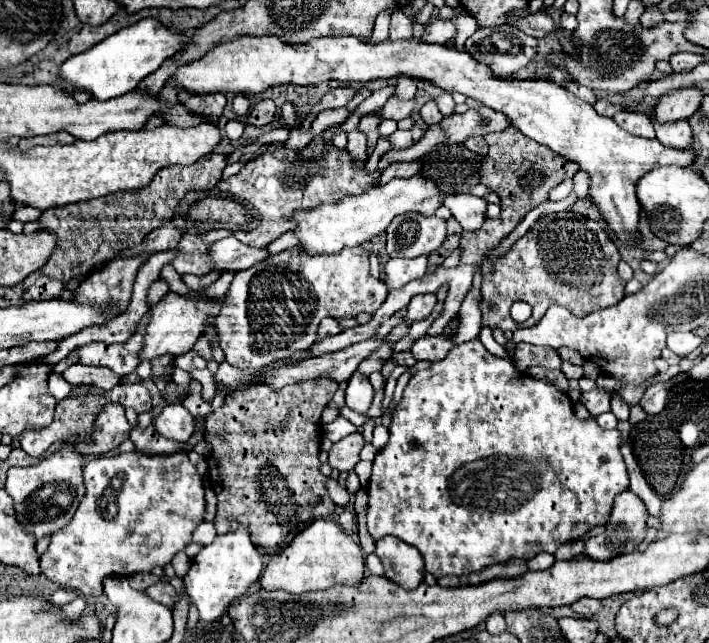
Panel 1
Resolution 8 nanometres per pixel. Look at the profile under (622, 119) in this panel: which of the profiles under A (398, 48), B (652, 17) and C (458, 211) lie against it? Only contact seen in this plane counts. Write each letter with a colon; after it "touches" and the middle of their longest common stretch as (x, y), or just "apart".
A: touches (630, 132)
B: apart
C: apart

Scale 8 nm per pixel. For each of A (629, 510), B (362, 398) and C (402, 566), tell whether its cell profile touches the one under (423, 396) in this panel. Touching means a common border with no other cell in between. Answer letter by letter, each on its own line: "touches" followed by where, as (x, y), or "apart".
A: touches (613, 504)
B: apart
C: touches (407, 544)

